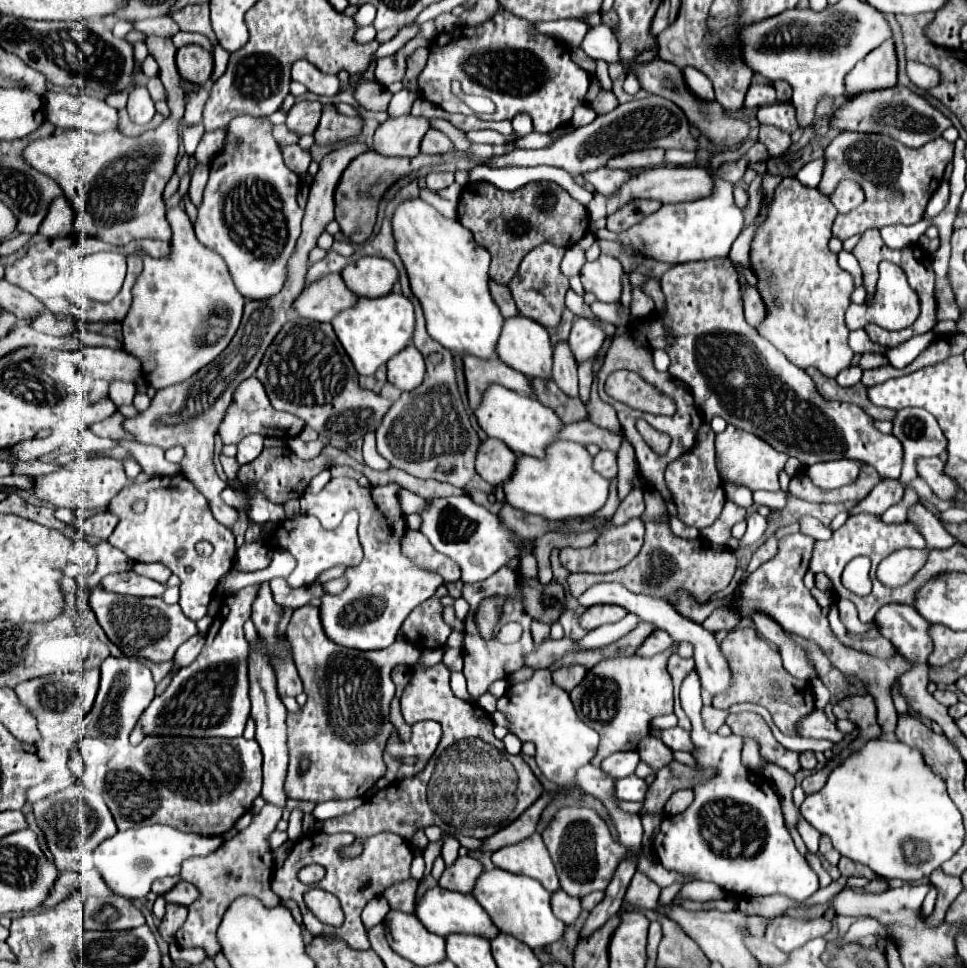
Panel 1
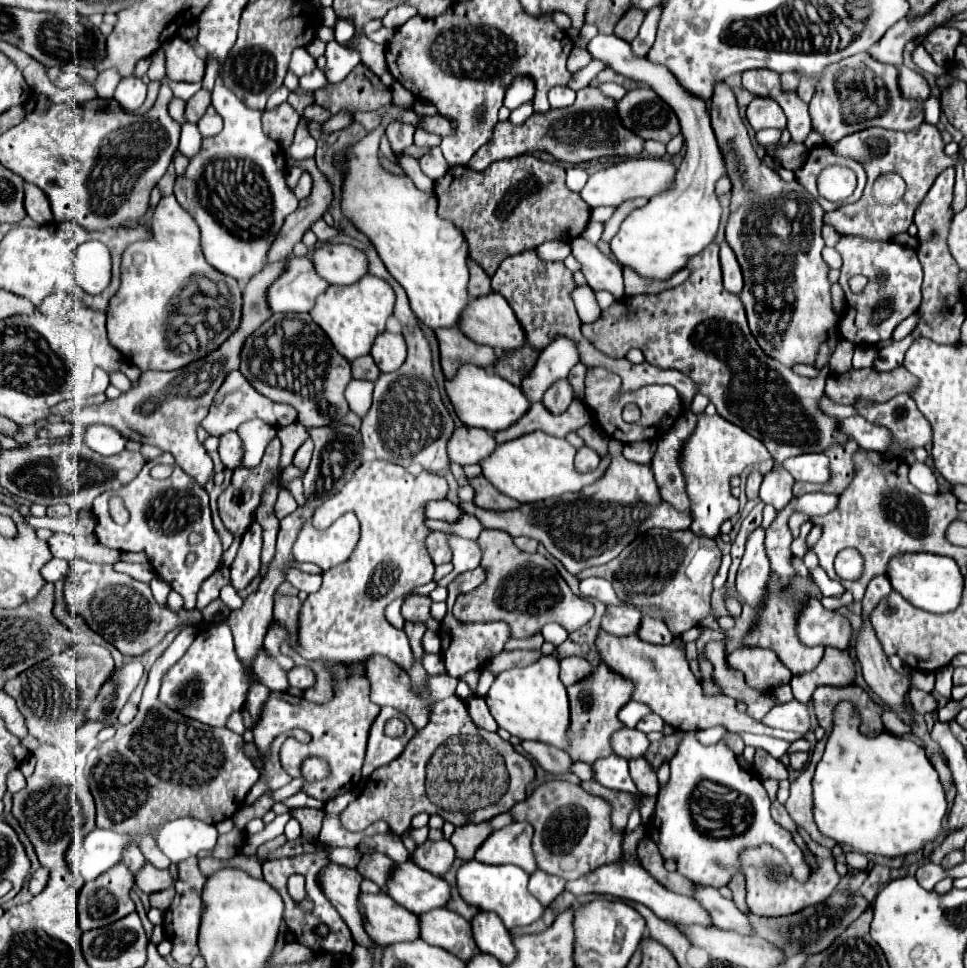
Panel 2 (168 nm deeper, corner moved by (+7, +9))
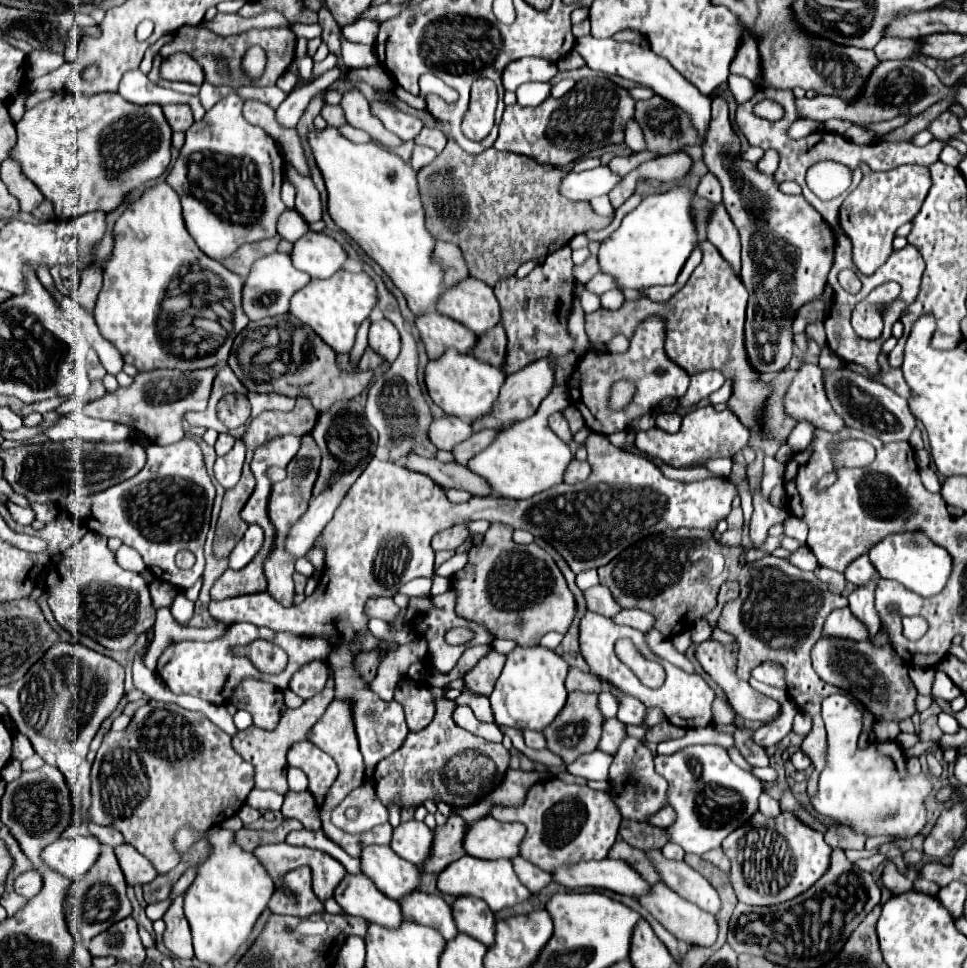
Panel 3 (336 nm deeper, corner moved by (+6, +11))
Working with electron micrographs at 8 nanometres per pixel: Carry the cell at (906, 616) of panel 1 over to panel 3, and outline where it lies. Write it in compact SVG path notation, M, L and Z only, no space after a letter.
M863 556L863 558L857 558L855 562L851 562L851 566L847 568L847 574L845 574L845 578L855 586L863 586L869 580L873 580L875 576L877 576L877 570L875 570L875 566L871 566L869 556Z

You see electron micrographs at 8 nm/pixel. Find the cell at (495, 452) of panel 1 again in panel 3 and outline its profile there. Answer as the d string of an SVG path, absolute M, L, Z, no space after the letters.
M455 416L437 418L431 424L431 442L435 444L435 448L447 450L447 452L451 452L457 444L465 442L467 438L471 438L471 434L473 434L471 422Z

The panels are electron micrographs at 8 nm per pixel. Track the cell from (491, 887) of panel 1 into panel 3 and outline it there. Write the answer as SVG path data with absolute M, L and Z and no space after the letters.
M463 856L459 862L453 862L447 866L439 878L437 878L437 888L443 894L451 894L455 898L459 896L475 896L481 898L489 904L493 912L501 912L505 908L513 908L515 904L521 904L531 898L531 892L521 884L517 878L511 860L479 860L471 856Z

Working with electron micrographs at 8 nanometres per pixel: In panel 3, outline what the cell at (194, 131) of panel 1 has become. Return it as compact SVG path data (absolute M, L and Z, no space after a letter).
M131 70L121 78L119 90L117 90L127 102L133 104L185 104L179 102L179 92L165 90L157 84L153 84L141 70Z

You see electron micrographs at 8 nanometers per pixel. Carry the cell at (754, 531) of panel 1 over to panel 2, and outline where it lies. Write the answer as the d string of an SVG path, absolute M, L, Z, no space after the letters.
M750 470L748 478L746 478L746 496L748 498L758 498L760 482L762 482L762 474L758 470Z

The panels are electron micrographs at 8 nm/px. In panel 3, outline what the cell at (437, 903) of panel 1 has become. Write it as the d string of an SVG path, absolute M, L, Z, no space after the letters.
M367 846L361 854L361 868L395 902L421 888L421 870L399 858L389 846Z

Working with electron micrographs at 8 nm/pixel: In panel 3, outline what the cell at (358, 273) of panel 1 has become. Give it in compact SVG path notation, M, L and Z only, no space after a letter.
M307 232L293 244L291 258L297 270L307 272L311 278L331 278L347 260L347 252L337 240L323 232Z

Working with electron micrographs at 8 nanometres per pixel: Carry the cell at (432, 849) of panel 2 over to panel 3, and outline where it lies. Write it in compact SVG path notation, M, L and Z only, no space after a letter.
M403 822L393 830L391 848L405 860L413 862L415 866L423 866L433 852L435 832L425 826L425 822Z

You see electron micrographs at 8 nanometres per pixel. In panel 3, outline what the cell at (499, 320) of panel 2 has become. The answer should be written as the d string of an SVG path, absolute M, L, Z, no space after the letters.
M467 278L463 286L449 288L439 302L439 314L445 314L477 336L495 328L501 322L501 306L493 294L493 288L475 278Z

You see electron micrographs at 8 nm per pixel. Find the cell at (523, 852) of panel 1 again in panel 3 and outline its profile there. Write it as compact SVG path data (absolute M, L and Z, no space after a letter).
M487 816L471 824L471 830L467 832L465 852L481 860L499 860L499 858L511 860L521 854L519 848L525 834L527 828L523 824L517 822L503 824Z

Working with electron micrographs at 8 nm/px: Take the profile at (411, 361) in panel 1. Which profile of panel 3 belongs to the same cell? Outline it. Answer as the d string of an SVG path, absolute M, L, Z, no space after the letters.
M379 320L379 322L371 322L369 328L369 348L375 350L385 362L395 362L395 358L399 356L401 350L401 338L399 332L395 330L393 322L389 320Z

